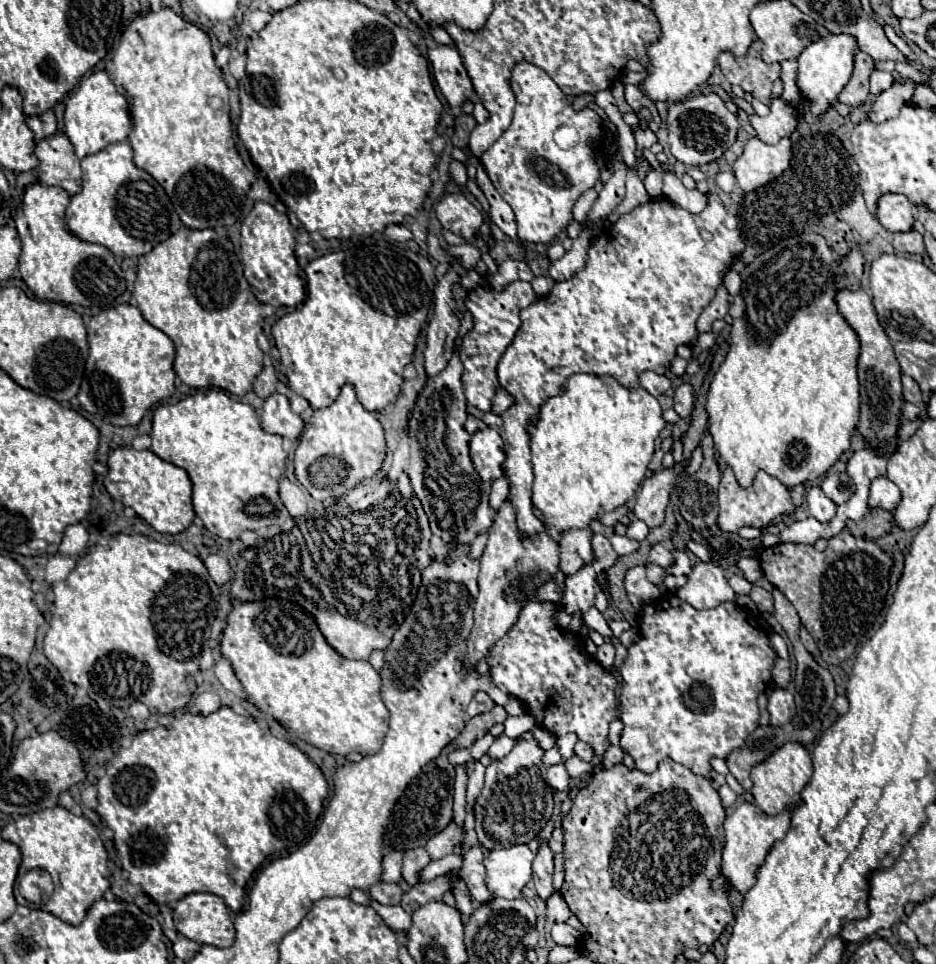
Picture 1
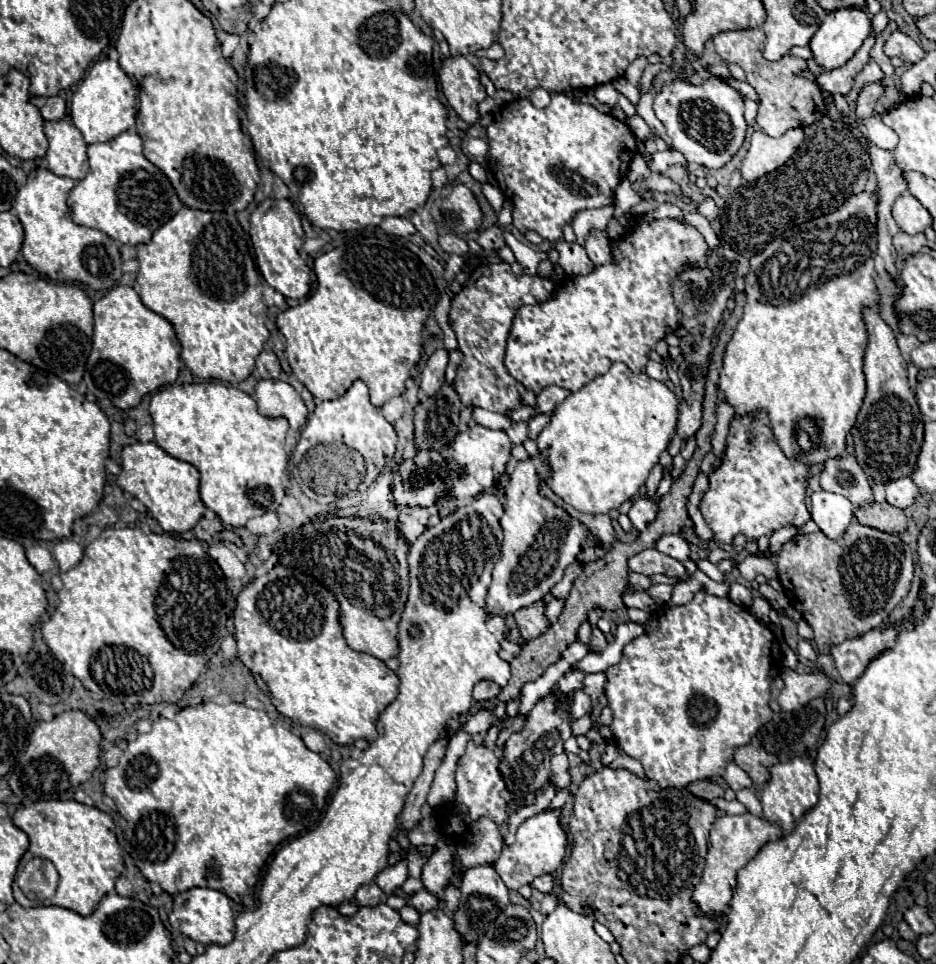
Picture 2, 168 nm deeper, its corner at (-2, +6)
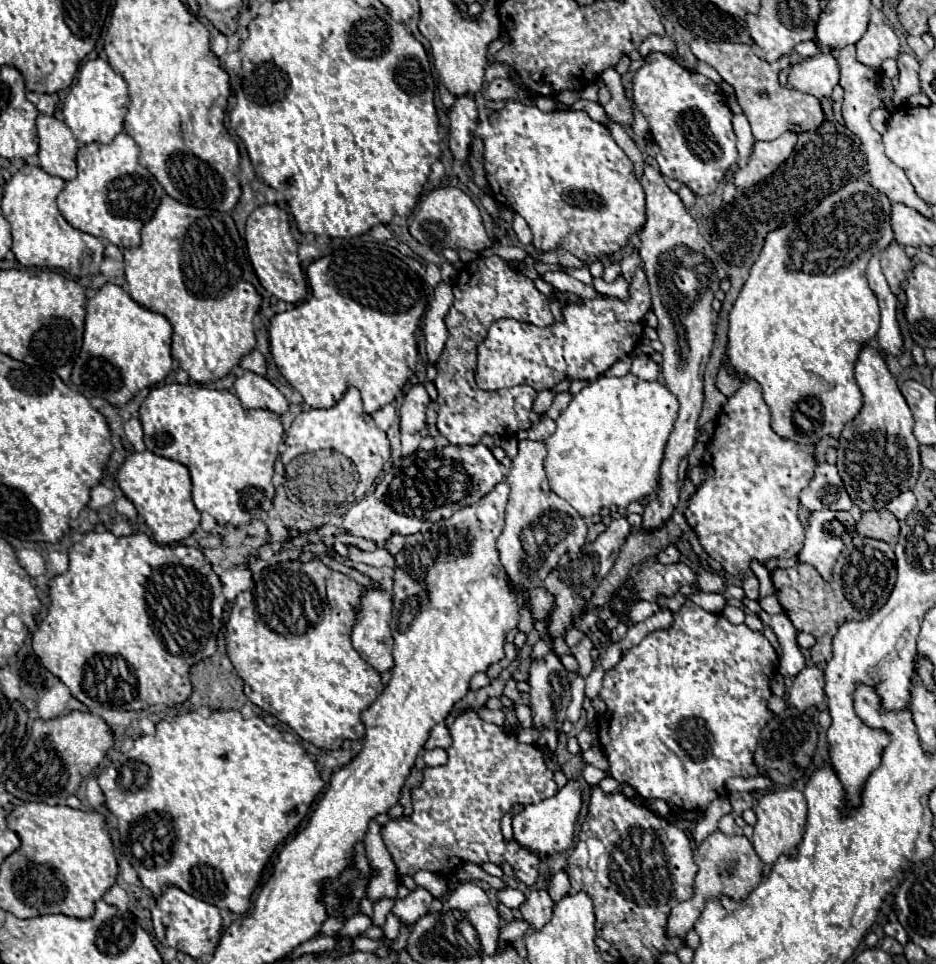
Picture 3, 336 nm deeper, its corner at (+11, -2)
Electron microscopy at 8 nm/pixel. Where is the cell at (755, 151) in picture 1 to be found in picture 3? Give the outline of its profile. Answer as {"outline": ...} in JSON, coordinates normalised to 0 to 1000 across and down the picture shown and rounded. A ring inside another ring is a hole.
{"outline":[[[839,137],[824,147],[807,147],[798,170],[783,180],[783,191],[790,197],[794,197],[828,178],[832,170],[839,168],[841,162],[847,158],[849,145],[851,145],[849,137]]]}

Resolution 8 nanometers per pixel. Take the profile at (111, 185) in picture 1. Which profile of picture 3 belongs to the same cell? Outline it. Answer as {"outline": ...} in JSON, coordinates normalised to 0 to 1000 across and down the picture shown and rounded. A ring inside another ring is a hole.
{"outline":[[[125,139],[119,149],[89,149],[82,158],[82,185],[61,203],[61,216],[82,239],[110,247],[127,257],[149,255],[151,237],[163,226],[176,197],[146,168],[149,151],[138,139]]]}

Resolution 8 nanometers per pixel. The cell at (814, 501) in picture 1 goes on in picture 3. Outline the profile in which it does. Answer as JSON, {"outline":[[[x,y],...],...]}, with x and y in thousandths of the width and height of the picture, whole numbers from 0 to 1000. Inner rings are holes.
{"outline":[[[875,529],[862,535],[860,564],[854,573],[854,583],[869,585],[875,595],[886,602],[888,589],[909,554],[913,552],[913,539],[907,531]]]}

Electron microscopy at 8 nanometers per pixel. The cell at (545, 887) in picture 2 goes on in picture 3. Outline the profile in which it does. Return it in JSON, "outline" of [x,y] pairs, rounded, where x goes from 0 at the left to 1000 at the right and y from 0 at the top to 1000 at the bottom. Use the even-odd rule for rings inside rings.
{"outline":[[[567,923],[554,944],[557,944],[559,952],[561,952],[572,965],[576,965],[580,959],[584,959],[584,954],[589,954],[591,934],[587,932],[584,923]]]}

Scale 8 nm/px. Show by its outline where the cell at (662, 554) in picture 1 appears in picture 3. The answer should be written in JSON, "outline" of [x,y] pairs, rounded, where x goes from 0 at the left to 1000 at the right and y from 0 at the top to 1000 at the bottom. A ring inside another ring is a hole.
{"outline":[[[710,566],[704,575],[702,575],[702,581],[706,585],[719,585],[719,583],[725,583],[725,571],[721,566]]]}

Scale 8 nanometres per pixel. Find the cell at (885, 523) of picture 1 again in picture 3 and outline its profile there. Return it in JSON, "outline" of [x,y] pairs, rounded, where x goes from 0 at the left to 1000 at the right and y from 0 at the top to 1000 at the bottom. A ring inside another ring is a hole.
{"outline":[[[948,527],[922,531],[920,539],[913,544],[913,550],[918,556],[937,558],[937,560],[943,560],[952,566],[956,566],[958,558],[960,558],[958,537]]]}

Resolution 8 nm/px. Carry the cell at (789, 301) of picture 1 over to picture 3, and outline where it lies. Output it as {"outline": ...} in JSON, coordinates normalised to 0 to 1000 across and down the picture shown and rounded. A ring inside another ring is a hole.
{"outline":[[[913,187],[913,189],[905,191],[905,195],[899,195],[896,199],[890,199],[888,203],[884,203],[871,216],[871,220],[864,220],[862,224],[856,224],[851,230],[841,232],[837,237],[830,237],[828,241],[822,241],[809,272],[800,280],[800,288],[798,288],[785,317],[781,322],[781,328],[779,328],[779,346],[777,346],[777,365],[775,365],[777,386],[785,388],[790,394],[813,396],[817,419],[824,425],[824,444],[834,454],[841,454],[841,456],[851,459],[851,461],[873,461],[877,454],[884,454],[884,452],[894,454],[899,450],[901,442],[905,438],[909,438],[913,434],[913,429],[918,427],[918,423],[920,423],[920,405],[918,405],[918,400],[913,396],[911,382],[913,382],[920,359],[926,357],[939,342],[939,317],[937,317],[935,305],[928,301],[924,278],[926,278],[928,268],[937,259],[943,259],[946,255],[950,255],[950,251],[954,249],[950,220],[952,220],[952,210],[948,207],[948,203],[937,199],[928,189]]]}

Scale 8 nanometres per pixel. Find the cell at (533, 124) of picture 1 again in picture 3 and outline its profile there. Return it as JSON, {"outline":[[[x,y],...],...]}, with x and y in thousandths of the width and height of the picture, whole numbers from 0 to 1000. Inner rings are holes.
{"outline":[[[544,104],[520,124],[522,129],[512,127],[510,139],[518,149],[518,178],[529,201],[525,203],[561,226],[572,257],[587,261],[599,253],[619,270],[631,272],[659,261],[676,241],[683,241],[689,228],[689,201],[676,183],[674,166],[657,149],[649,131],[634,127],[625,116],[580,116],[574,110],[563,110],[552,104]]]}

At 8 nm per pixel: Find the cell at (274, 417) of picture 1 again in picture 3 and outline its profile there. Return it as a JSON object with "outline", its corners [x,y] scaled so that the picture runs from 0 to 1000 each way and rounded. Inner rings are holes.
{"outline":[[[262,386],[257,392],[251,394],[251,407],[260,419],[260,423],[281,423],[290,425],[298,432],[309,427],[309,417],[304,411],[281,390]]]}

